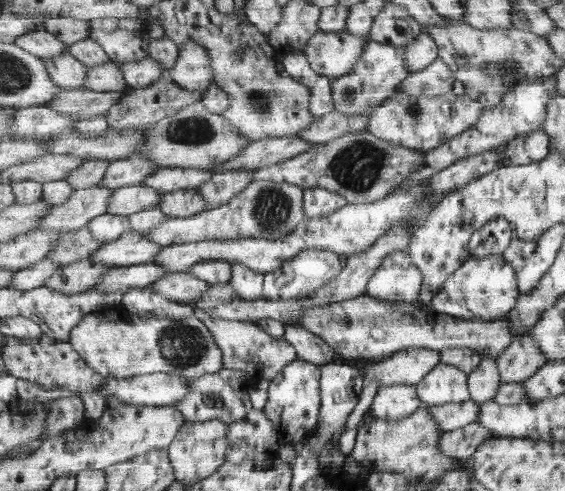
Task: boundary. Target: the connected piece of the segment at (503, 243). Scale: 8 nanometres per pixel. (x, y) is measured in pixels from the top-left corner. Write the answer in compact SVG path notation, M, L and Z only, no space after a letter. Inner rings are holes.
M500 216L474 232L469 241L471 255L487 258L494 254L504 254L515 235L514 227Z

